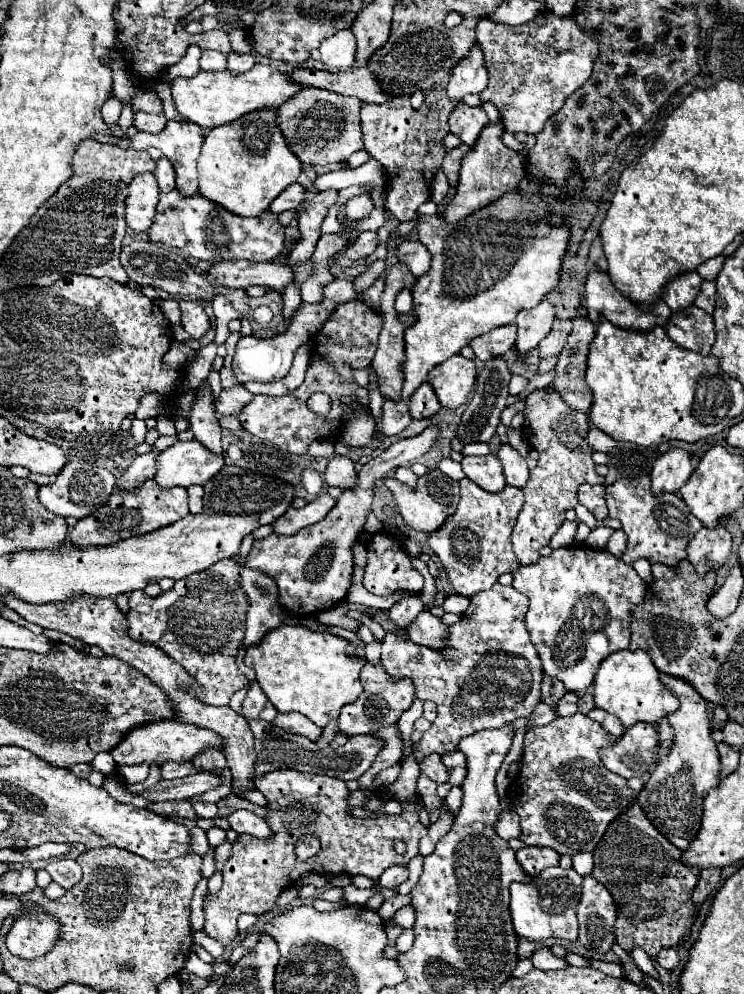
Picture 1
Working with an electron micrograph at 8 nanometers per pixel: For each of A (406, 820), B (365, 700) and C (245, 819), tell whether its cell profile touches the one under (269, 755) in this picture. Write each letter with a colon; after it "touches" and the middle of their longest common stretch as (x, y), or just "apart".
A: touches (304, 772)
B: touches (360, 734)
C: apart

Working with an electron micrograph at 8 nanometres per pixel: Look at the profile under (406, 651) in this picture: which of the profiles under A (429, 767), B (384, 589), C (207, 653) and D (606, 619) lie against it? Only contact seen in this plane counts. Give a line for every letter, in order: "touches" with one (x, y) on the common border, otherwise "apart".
A: touches (429, 755)
B: apart
C: apart
D: touches (527, 628)

